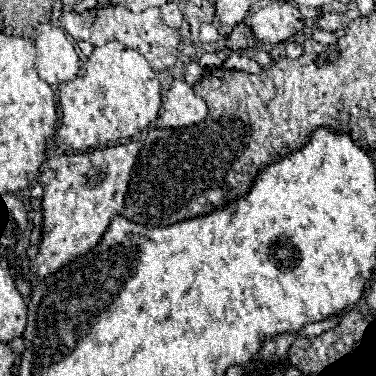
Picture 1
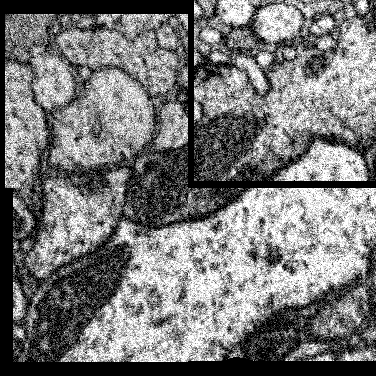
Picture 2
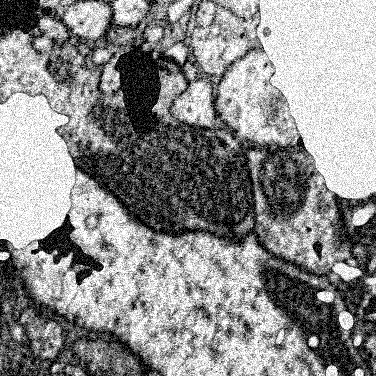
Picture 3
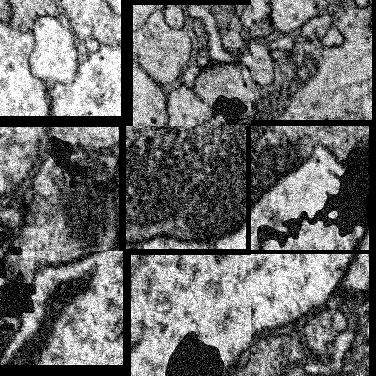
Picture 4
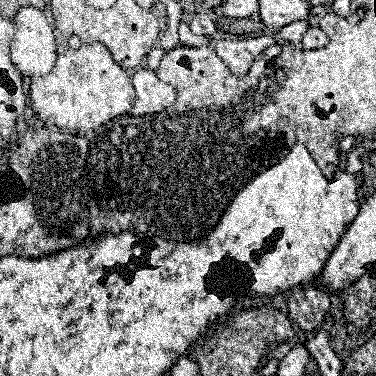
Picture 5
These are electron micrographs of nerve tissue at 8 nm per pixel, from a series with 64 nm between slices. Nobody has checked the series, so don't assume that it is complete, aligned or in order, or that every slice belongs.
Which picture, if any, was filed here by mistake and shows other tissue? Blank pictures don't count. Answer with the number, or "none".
none

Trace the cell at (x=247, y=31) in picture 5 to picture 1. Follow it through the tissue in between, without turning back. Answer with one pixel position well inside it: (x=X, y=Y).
(x=242, y=38)

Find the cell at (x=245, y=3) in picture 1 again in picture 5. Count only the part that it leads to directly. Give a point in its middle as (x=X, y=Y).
(x=243, y=0)

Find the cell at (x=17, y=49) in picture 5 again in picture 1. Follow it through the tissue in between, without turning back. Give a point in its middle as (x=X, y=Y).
(x=57, y=62)

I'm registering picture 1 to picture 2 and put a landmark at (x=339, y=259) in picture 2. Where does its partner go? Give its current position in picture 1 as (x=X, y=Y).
(x=330, y=284)

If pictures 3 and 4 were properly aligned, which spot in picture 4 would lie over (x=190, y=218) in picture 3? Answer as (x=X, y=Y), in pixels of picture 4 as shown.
(x=180, y=216)

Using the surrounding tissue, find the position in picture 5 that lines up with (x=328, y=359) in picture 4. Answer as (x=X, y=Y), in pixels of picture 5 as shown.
(x=314, y=338)

